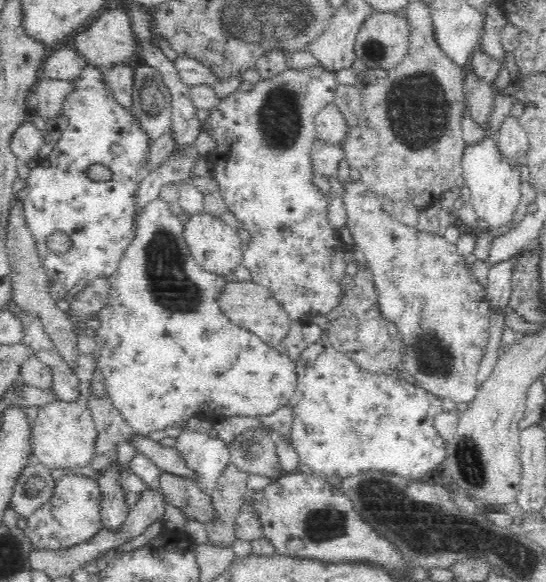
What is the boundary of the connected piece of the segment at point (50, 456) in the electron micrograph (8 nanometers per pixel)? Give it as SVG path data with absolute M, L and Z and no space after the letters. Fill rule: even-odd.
M89 353L79 354L74 372L79 378L80 398L77 402L68 403L54 401L38 408L34 426L31 429L31 444L33 445L34 461L48 468L76 468L89 465L89 460L94 456L94 439L96 429L92 422L90 411L86 407L89 386L93 373L97 367L96 359Z

